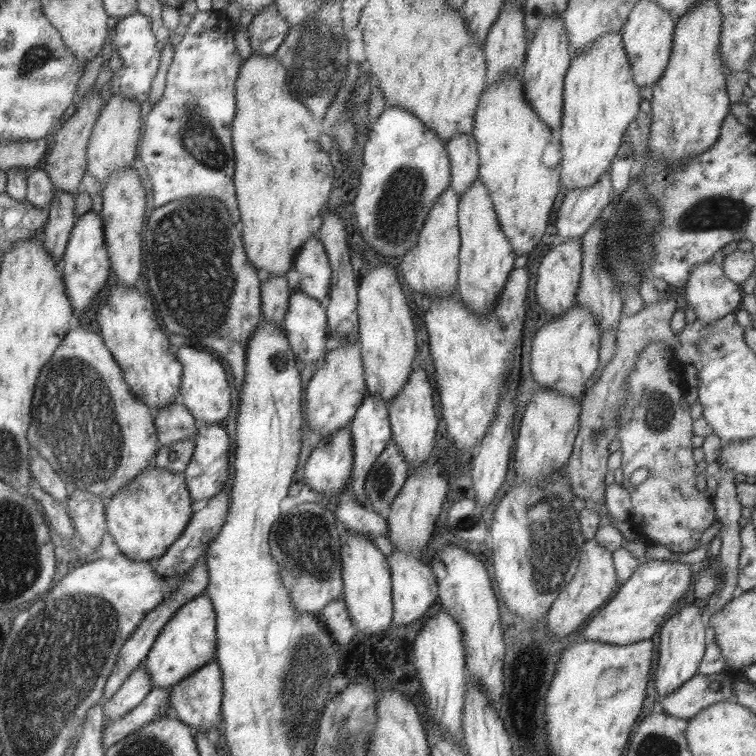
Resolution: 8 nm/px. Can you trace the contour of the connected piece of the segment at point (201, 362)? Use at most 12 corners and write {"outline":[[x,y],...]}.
{"outline":[[183,345],[179,399],[198,421],[232,410],[226,368],[211,352]]}

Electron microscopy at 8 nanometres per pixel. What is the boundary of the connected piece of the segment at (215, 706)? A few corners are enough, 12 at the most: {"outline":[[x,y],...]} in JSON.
{"outline":[[214,661],[168,688],[177,718],[213,733],[223,674]]}

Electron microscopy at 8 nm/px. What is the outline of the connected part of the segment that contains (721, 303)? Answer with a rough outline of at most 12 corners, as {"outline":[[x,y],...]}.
{"outline":[[698,263],[685,284],[702,325],[740,310],[744,292],[723,265]]}

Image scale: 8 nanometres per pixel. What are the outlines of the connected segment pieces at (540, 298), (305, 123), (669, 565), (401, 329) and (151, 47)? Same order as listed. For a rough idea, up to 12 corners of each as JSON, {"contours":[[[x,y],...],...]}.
{"contours":[[[556,242],[542,259],[535,292],[548,318],[574,306],[583,250]],[[274,55],[243,60],[231,124],[245,251],[284,275],[337,167]],[[645,559],[582,626],[582,638],[651,639],[695,567]],[[394,268],[357,288],[367,394],[390,402],[418,355]],[[138,12],[116,26],[112,50],[122,66],[114,96],[148,100],[161,51],[149,16]]]}

